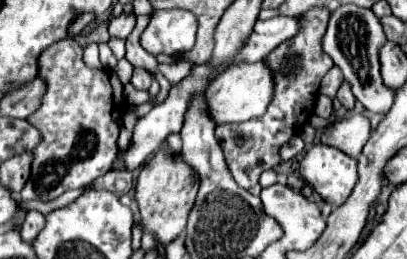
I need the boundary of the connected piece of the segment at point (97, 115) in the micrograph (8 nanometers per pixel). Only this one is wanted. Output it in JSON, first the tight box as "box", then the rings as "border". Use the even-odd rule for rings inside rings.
{"box":[20,39,126,201],"border":[[[62,39],[48,47],[38,59],[40,75],[46,79],[48,91],[42,107],[28,121],[42,131],[42,143],[34,149],[34,167],[20,201],[56,199],[68,189],[90,185],[108,173],[116,161],[116,139],[120,119],[126,109],[122,83],[114,71],[88,69],[82,61],[82,47],[74,39]]]}

